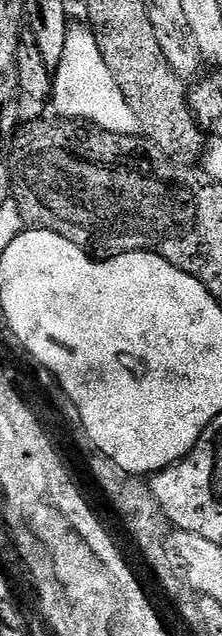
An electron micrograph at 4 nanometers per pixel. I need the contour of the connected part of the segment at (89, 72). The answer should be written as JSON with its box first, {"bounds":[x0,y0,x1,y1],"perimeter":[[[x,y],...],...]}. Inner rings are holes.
{"bounds":[51,23,142,135],"perimeter":[[[70,23],[63,58],[53,78],[51,104],[57,107],[59,115],[66,116],[66,121],[90,120],[94,129],[103,132],[142,135],[139,118],[135,118],[135,110],[127,106],[127,98],[123,98],[123,90],[119,90],[119,82],[115,82],[115,74],[111,74],[107,62],[103,62],[99,42],[95,42],[95,34],[88,23]]]}

